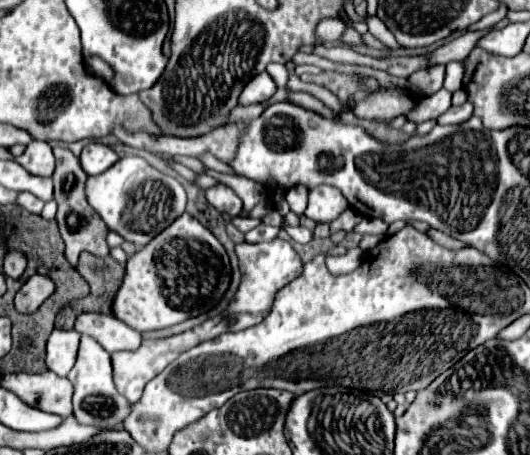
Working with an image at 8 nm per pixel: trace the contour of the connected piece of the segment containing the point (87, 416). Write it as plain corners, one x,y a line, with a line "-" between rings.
81,336
81,346
79,346
79,356
75,366
71,368
69,376
71,384
75,386
73,394
73,416
77,418
79,424
93,426
97,430
107,430
107,428
117,428
123,424
123,420
131,412
131,404
127,402
125,396
121,396
115,388
113,382
113,368
111,368
111,356
105,352
105,348
99,346
97,340
89,336

